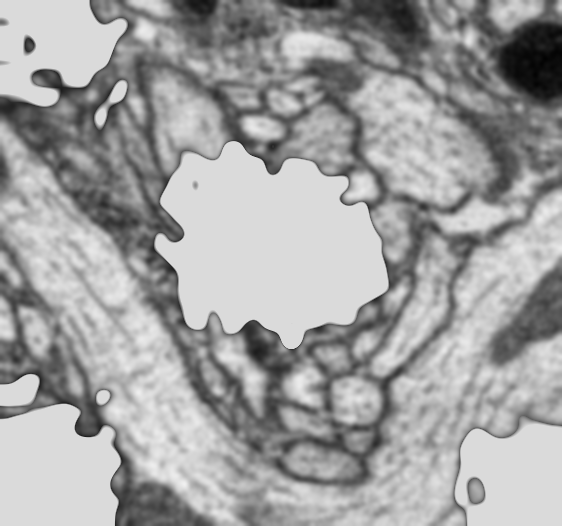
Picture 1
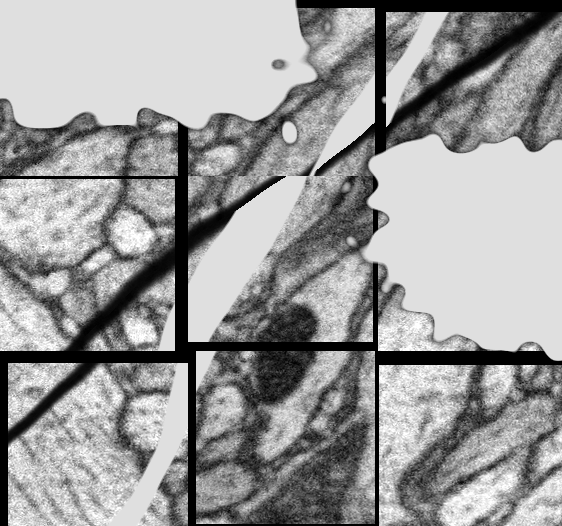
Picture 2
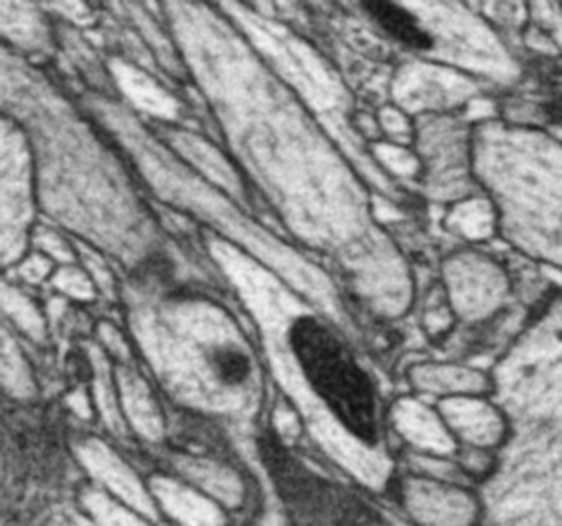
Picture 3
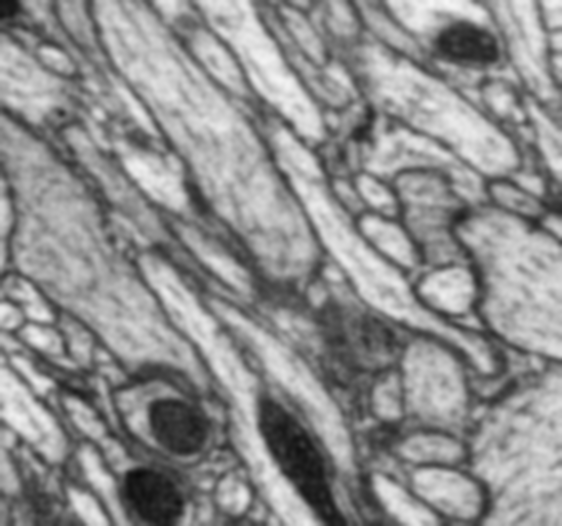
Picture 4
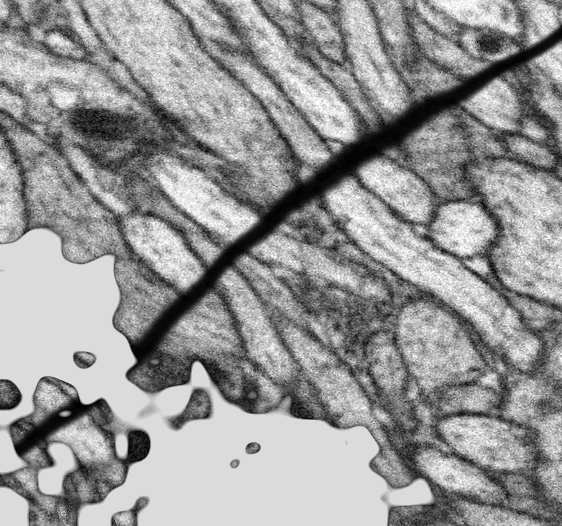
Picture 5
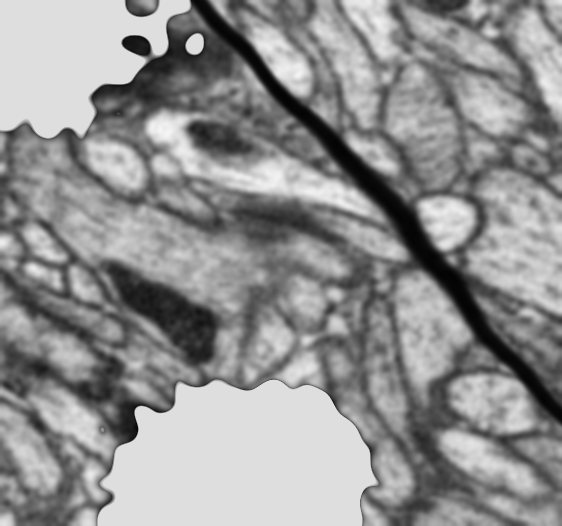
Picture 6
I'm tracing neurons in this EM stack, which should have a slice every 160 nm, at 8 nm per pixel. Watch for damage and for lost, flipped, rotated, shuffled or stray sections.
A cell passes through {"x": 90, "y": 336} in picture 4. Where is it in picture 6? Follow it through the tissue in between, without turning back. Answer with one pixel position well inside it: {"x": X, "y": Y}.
{"x": 81, "y": 285}

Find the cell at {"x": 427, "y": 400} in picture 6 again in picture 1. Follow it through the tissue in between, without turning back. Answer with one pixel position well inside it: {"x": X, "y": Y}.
{"x": 386, "y": 229}

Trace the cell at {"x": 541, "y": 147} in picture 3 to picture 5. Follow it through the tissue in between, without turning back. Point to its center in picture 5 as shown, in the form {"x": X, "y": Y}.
{"x": 554, "y": 244}

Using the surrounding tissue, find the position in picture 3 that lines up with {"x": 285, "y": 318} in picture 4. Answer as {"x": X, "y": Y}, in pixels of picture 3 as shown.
{"x": 327, "y": 257}

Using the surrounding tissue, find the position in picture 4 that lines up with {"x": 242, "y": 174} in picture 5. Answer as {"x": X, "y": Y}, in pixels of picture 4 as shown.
{"x": 234, "y": 191}

